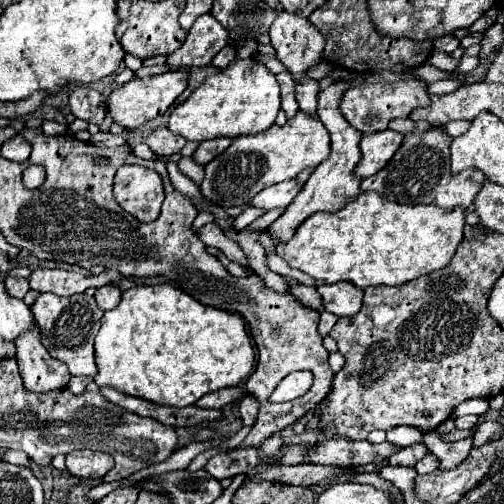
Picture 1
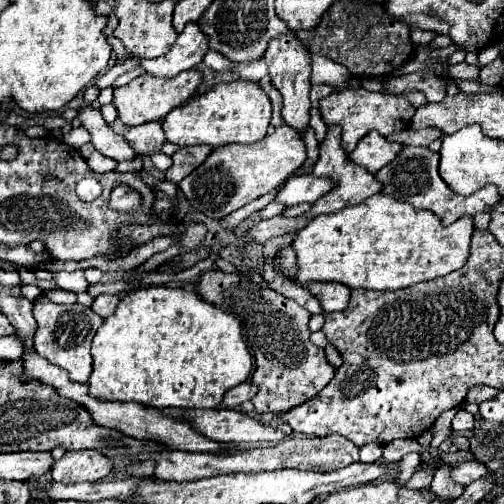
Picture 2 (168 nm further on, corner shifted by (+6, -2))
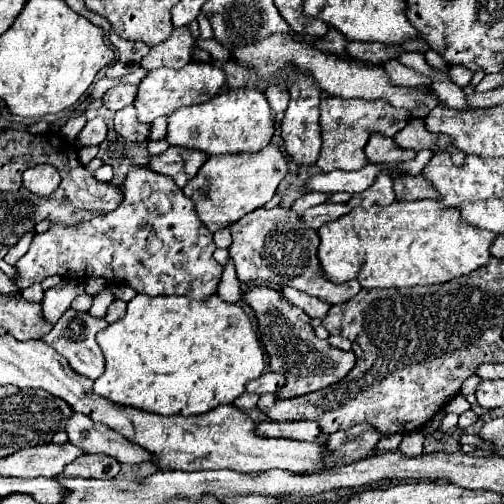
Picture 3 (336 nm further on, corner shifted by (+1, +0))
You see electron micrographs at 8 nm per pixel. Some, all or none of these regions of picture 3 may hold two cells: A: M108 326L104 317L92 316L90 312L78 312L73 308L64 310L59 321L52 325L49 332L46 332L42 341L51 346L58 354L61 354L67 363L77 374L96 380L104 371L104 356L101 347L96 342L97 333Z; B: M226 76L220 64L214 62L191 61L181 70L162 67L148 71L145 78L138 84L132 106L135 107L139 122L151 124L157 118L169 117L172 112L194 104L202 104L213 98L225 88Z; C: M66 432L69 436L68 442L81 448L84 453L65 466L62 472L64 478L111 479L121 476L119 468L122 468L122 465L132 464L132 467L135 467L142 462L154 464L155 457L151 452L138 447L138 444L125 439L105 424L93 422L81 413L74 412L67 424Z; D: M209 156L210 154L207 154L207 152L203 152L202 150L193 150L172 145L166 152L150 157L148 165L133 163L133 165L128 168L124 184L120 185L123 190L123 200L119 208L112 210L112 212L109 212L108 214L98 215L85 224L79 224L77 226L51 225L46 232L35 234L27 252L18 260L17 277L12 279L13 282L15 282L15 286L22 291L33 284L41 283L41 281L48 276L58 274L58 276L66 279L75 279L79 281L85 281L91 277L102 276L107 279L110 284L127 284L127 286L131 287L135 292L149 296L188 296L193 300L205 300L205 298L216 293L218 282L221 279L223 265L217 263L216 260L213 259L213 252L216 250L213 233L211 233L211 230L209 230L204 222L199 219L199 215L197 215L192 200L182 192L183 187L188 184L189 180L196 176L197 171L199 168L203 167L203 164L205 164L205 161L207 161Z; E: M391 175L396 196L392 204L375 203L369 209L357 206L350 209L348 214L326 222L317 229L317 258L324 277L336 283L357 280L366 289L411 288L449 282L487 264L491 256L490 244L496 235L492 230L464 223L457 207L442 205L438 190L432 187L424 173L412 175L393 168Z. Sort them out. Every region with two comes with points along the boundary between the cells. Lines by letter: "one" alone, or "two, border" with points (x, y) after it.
A: one
B: one
C: two, border (84, 453), (97, 452), (112, 455), (121, 465)
D: two, border (148, 165), (155, 171), (168, 175), (182, 188)
E: two, border (396, 201), (423, 198), (439, 201)

